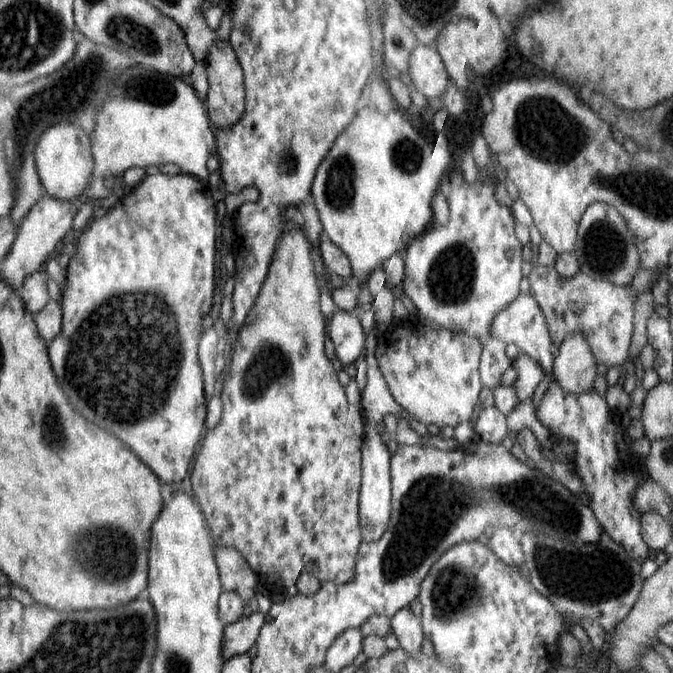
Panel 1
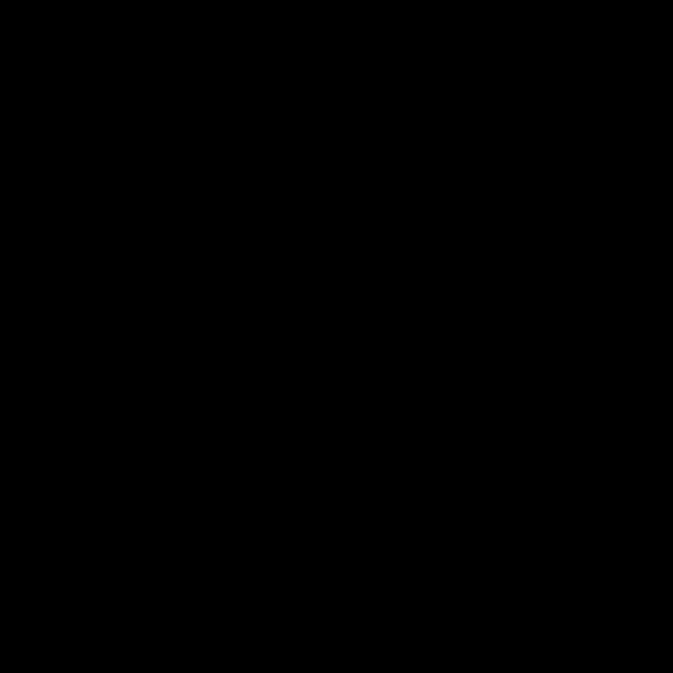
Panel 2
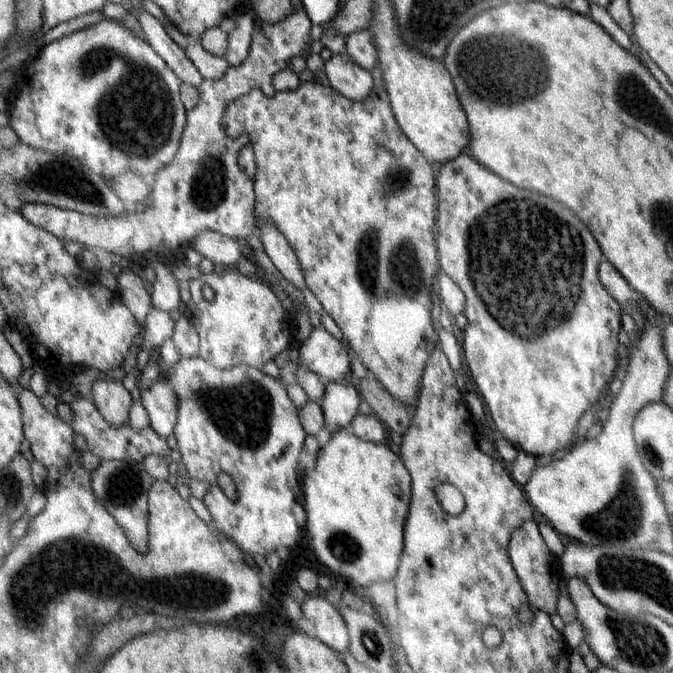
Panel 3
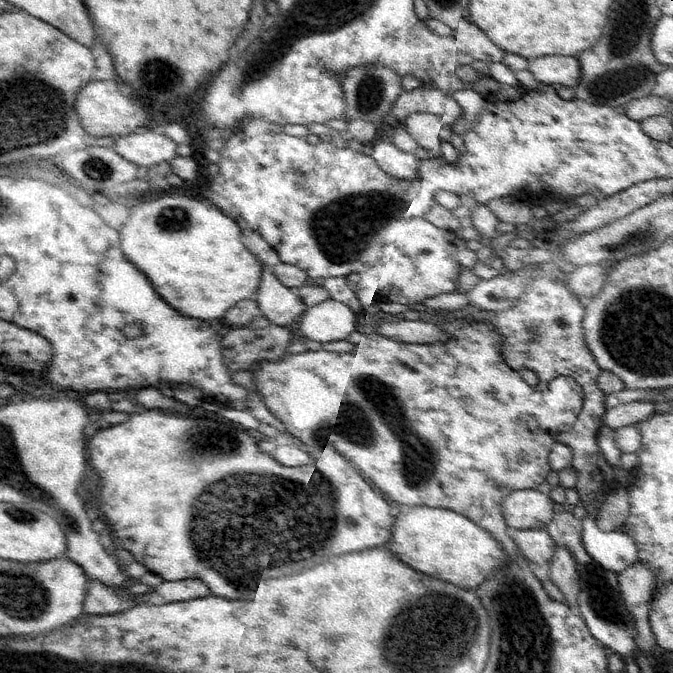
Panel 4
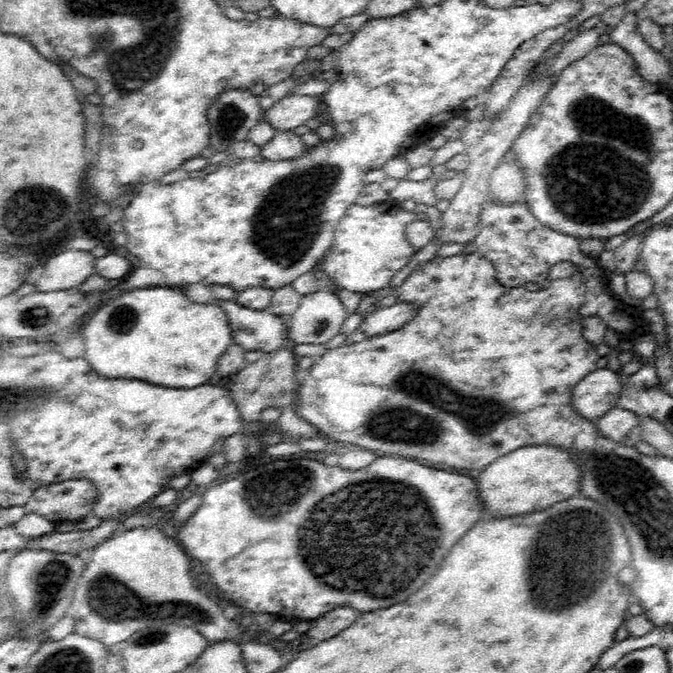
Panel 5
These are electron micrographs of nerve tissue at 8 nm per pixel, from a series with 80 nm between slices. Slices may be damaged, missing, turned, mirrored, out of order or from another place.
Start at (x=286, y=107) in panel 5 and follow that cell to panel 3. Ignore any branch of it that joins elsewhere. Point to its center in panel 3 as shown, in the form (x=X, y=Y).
(x=112, y=399)

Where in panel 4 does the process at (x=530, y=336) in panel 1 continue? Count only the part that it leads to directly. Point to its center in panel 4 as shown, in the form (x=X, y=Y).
(x=404, y=165)

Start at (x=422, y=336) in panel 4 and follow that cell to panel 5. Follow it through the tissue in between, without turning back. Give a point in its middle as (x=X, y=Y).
(x=379, y=321)

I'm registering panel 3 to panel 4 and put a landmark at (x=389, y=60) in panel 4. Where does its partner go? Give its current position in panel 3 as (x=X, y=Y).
(x=97, y=490)

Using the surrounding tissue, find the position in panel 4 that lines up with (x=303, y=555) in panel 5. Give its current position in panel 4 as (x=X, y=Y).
(x=189, y=517)

